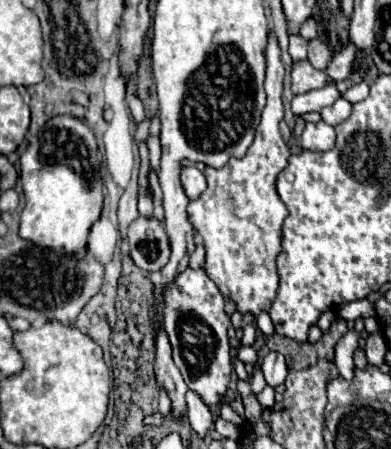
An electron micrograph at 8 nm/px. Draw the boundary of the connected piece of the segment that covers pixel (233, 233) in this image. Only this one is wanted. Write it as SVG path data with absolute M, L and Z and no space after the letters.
M271 34L269 36L269 44L265 50L267 56L267 80L265 80L265 92L267 92L267 106L263 110L263 118L261 124L257 128L255 140L249 146L249 152L245 154L245 158L235 160L231 158L223 168L215 170L215 168L205 168L203 174L207 178L207 190L193 202L189 202L187 214L189 214L189 222L193 224L193 228L203 236L203 246L205 246L205 272L207 276L211 276L211 280L215 280L217 288L221 290L221 294L227 300L233 300L237 304L237 312L245 314L253 314L259 316L259 312L267 312L277 296L277 288L279 288L279 274L277 274L277 256L281 252L281 224L287 218L287 206L281 202L277 188L275 188L275 180L277 174L287 166L287 158L291 156L287 144L281 138L279 132L279 122L283 120L283 102L281 102L281 94L283 94L283 64L281 64L281 50L277 46L277 38Z

